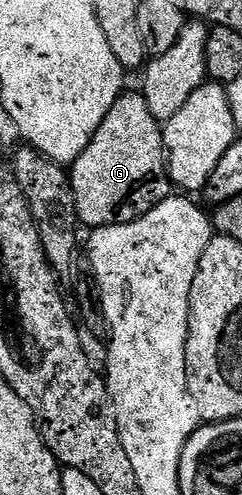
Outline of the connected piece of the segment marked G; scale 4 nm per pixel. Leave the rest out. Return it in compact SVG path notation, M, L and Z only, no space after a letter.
M125 91L110 106L110 114L102 118L90 146L70 166L70 179L76 219L88 230L134 222L173 195L162 124L150 114L143 94Z

